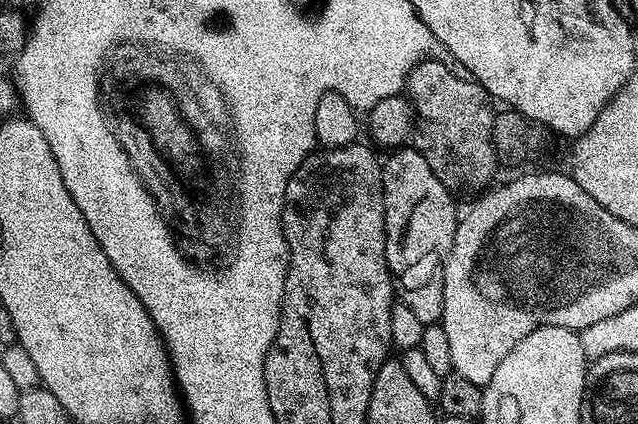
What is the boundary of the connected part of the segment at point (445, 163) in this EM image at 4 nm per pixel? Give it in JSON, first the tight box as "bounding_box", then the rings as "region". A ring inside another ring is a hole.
{"bounding_box":[404,59,499,195],"region":[[[421,59],[410,68],[404,92],[415,114],[411,145],[421,152],[423,159],[427,159],[439,183],[443,183],[443,187],[447,187],[450,193],[477,195],[490,188],[492,181],[489,180],[493,172],[499,169],[491,143],[495,105],[478,81],[449,67],[443,61]]]}

